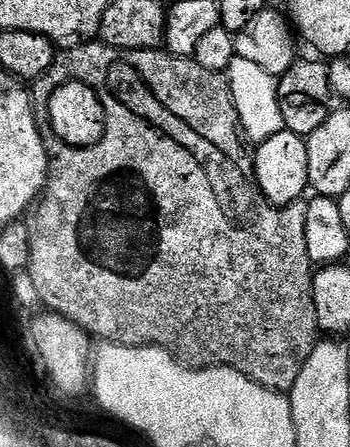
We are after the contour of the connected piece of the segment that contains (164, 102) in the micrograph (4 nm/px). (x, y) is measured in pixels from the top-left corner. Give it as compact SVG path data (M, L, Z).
M91 40L84 46L55 53L52 68L32 84L34 115L39 130L51 129L49 118L50 94L65 82L80 81L94 89L106 113L106 131L94 147L72 147L59 140L46 143L50 157L50 175L46 189L40 195L33 220L29 221L31 258L28 271L39 293L41 305L47 311L62 314L77 323L95 339L116 346L159 346L167 350L184 366L205 368L227 366L239 370L256 384L269 390L288 392L300 376L300 368L312 356L320 341L316 320L316 304L312 300L314 270L308 256L308 236L304 223L308 221L305 205L276 207L262 194L254 171L254 154L248 145L236 112L230 83L219 71L200 68L193 58L178 58L165 49L121 50L105 46L101 40Z

